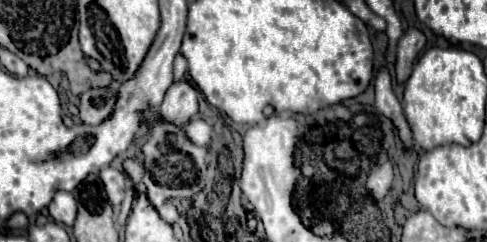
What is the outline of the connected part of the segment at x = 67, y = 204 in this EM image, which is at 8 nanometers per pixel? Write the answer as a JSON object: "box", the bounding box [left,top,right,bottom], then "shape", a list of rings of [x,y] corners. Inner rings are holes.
{"box":[48,192,76,226],"shape":[[[56,192],[54,200],[48,204],[50,216],[64,226],[72,226],[76,220],[76,200],[70,192]]]}

